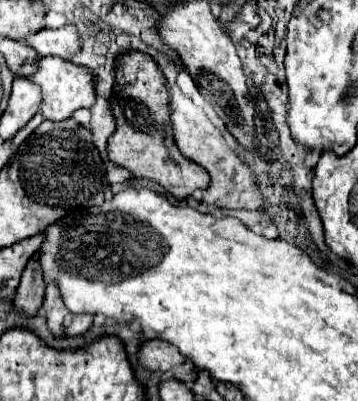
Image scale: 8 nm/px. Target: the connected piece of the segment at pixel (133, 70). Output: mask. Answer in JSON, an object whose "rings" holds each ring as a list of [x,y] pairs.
{"rings":[[[131,51],[119,57],[117,83],[111,99],[117,117],[117,131],[109,139],[109,159],[129,169],[139,179],[149,179],[165,187],[175,199],[187,199],[195,189],[209,187],[209,173],[195,161],[181,155],[175,145],[173,125],[169,119],[167,79],[151,55]]]}

